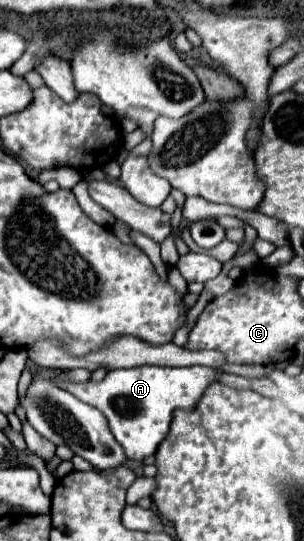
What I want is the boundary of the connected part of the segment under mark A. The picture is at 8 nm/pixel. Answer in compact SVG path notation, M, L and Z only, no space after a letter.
M143 366L129 370L111 370L101 382L71 382L67 372L55 370L51 382L71 394L75 394L85 404L95 406L107 418L115 440L125 448L127 458L145 460L153 456L159 444L169 434L169 424L177 408L191 410L201 400L203 392L217 380L215 368L189 366L189 368L161 368Z

